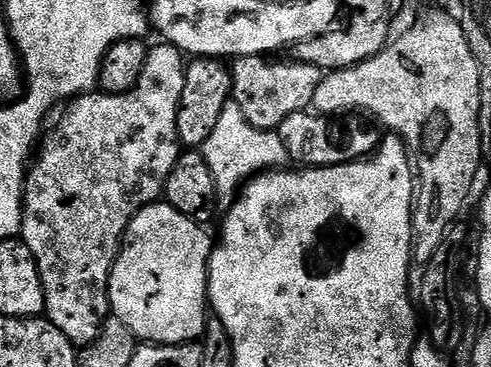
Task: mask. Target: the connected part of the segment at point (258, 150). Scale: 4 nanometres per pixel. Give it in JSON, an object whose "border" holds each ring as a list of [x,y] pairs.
{"border":[[[230,102],[219,118],[219,126],[211,130],[211,138],[203,146],[203,155],[215,178],[217,195],[229,202],[240,193],[243,185],[253,177],[270,170],[281,170],[290,163],[287,148],[277,130],[256,128],[241,116],[239,106]]]}

